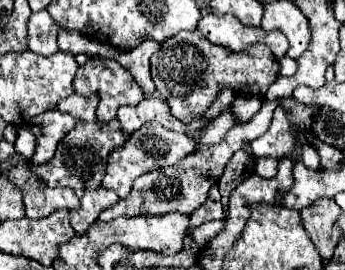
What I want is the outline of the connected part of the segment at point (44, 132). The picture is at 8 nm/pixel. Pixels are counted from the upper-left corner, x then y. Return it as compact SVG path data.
M46 111L38 117L34 117L28 123L28 127L34 131L34 135L38 139L36 153L32 157L32 161L38 165L38 163L46 163L52 159L60 139L74 127L74 117L70 113Z

